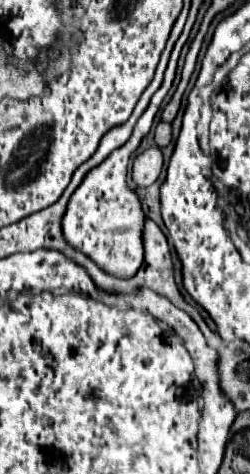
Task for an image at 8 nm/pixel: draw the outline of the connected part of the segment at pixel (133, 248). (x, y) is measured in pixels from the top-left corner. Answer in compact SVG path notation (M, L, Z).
M179 49L171 53L169 67L165 71L163 85L157 89L157 93L151 97L149 107L145 113L139 117L133 135L129 137L127 145L121 145L95 169L87 173L87 177L81 181L79 189L71 195L71 201L67 203L67 213L63 215L63 237L65 241L73 247L79 249L83 255L91 257L101 269L107 269L113 277L133 277L141 263L143 263L143 243L141 243L141 229L145 221L145 213L141 209L139 197L135 191L127 187L127 163L131 153L139 147L141 139L149 133L153 125L153 117L171 89L171 83L175 79L175 69L177 69L177 59L179 59Z

